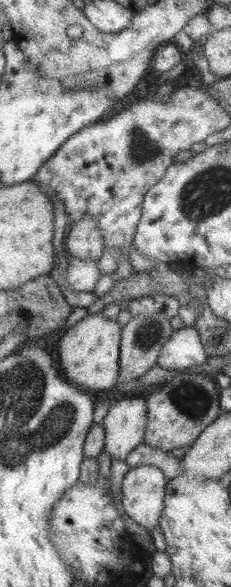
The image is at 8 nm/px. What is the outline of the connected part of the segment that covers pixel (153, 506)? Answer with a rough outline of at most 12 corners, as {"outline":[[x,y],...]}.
{"outline":[[155,465],[128,470],[120,506],[152,534],[169,480]]}

